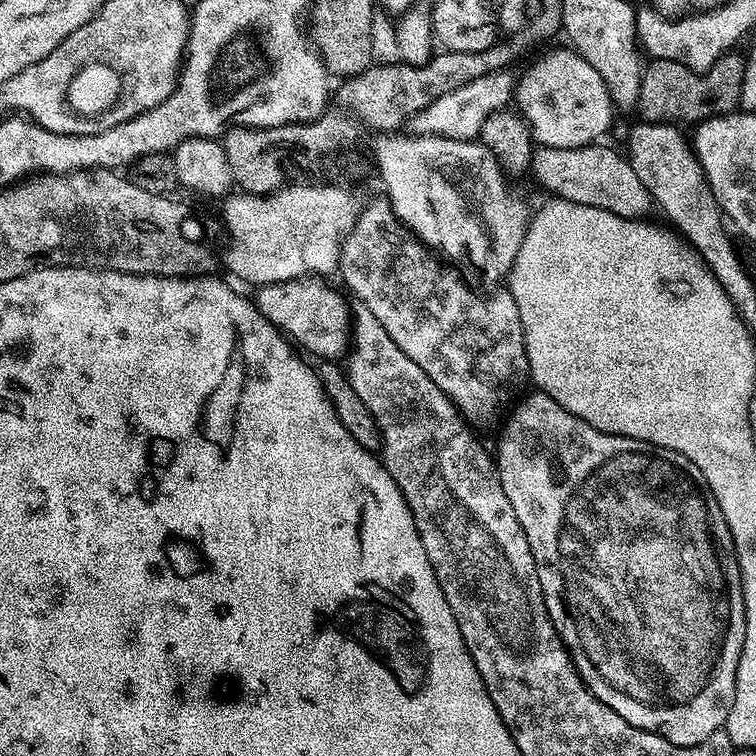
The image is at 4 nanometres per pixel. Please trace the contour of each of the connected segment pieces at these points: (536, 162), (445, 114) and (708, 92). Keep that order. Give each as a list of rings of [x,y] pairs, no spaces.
[[[597,142],[587,144],[585,148],[537,147],[530,157],[532,172],[537,182],[546,191],[552,192],[548,194],[553,197],[584,206],[598,206],[627,220],[647,217],[647,212],[654,208],[652,196],[634,174],[627,156],[602,145]]]
[[[501,70],[488,72],[485,76],[474,78],[465,84],[457,84],[446,92],[431,100],[425,108],[418,110],[406,122],[406,128],[414,136],[445,136],[455,140],[475,140],[482,130],[482,122],[490,114],[505,107],[504,104],[513,99],[514,76],[511,71]]]
[[[729,50],[724,53],[723,56],[719,56],[714,62],[714,66],[710,66],[705,72],[696,72],[693,68],[688,68],[682,62],[674,62],[673,60],[654,60],[649,59],[647,63],[643,65],[642,75],[640,78],[640,98],[638,101],[639,111],[644,111],[642,114],[645,121],[655,122],[680,122],[678,120],[692,120],[691,122],[699,122],[702,120],[708,120],[712,116],[723,116],[729,112],[737,111],[740,108],[740,91],[742,90],[742,78],[744,77],[744,61],[745,57],[736,53],[736,50]]]

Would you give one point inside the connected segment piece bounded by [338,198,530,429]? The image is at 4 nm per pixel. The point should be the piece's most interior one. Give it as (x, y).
(472, 347)

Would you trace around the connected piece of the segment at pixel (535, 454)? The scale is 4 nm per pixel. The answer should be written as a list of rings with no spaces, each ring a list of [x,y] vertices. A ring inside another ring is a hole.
[[[539,390],[529,391],[507,413],[499,432],[500,449],[494,452],[494,463],[500,474],[502,490],[506,498],[510,498],[510,506],[514,506],[514,514],[530,542],[546,610],[586,687],[606,706],[610,706],[614,714],[626,718],[630,726],[647,732],[657,732],[674,746],[694,746],[710,738],[710,734],[721,731],[728,723],[728,715],[734,702],[738,662],[746,634],[746,618],[736,546],[732,543],[726,518],[702,470],[698,470],[698,466],[694,466],[694,462],[690,462],[686,454],[678,454],[670,448],[663,448],[633,436],[619,436],[598,430],[582,422],[582,418],[570,414],[570,410],[566,410],[557,400]],[[640,608],[644,608],[645,612],[644,641],[639,640]]]

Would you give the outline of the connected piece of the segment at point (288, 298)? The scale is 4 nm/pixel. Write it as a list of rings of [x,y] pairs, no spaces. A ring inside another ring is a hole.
[[[303,276],[301,280],[261,284],[255,289],[254,303],[270,323],[305,353],[324,356],[320,358],[340,358],[350,348],[350,308],[336,297],[335,290],[328,283],[324,278]]]

